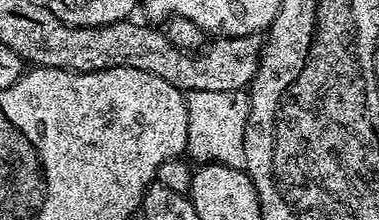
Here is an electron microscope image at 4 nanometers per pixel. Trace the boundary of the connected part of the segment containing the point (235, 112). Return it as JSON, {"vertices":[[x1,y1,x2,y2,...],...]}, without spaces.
{"vertices":[[195,90,185,97,187,106,187,146,190,161,202,164,222,164,244,169,247,162,245,135,249,117,248,91]]}

